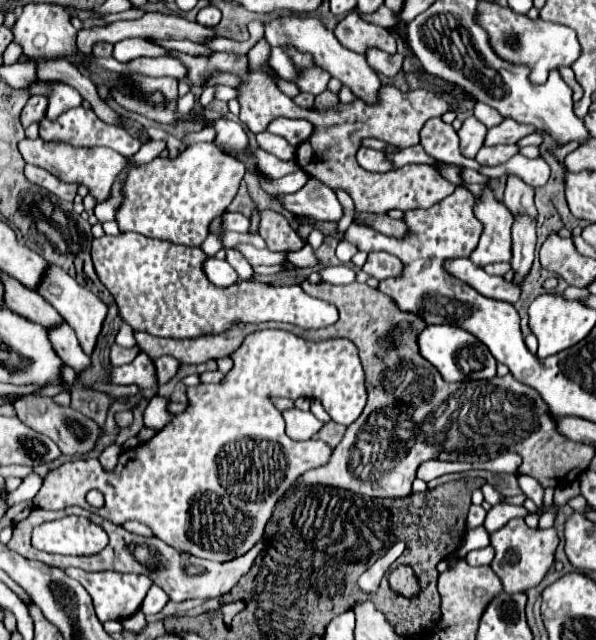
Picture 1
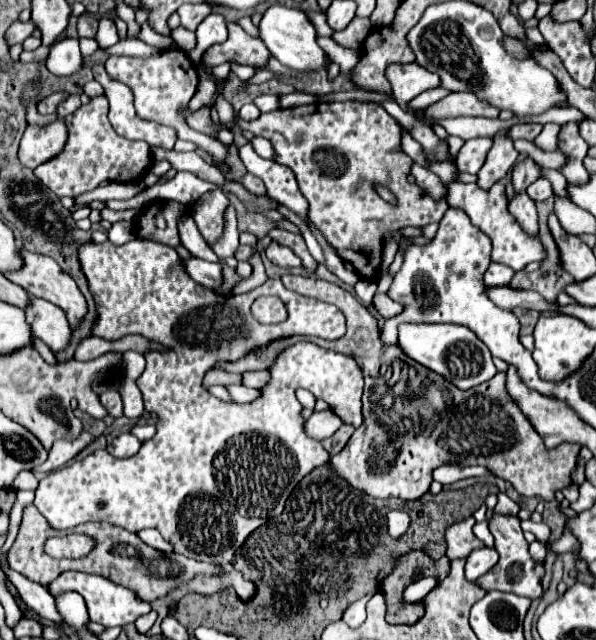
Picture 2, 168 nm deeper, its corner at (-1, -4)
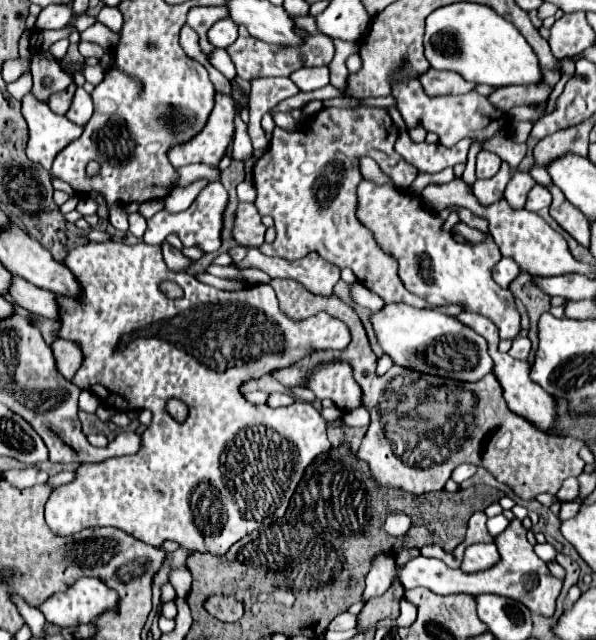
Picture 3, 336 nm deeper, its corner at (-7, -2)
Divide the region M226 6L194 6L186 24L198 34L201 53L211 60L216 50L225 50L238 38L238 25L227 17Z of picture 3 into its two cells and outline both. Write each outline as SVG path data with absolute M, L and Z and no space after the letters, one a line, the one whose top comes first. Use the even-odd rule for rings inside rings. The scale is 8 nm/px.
M194 6L186 14L186 24L198 34L201 53L211 60L217 49L208 42L209 28L219 20L224 20L228 15L226 6Z
M228 17L219 20L207 32L208 42L217 50L225 50L238 38L238 25Z

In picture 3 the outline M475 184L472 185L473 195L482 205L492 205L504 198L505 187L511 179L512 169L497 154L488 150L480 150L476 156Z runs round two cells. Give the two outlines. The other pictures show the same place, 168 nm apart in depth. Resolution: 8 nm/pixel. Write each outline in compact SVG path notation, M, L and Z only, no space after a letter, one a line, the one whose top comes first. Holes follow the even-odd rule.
M484 149L480 150L476 158L477 179L491 178L494 174L497 174L502 164L502 160L497 154Z
M502 161L502 164L497 172L491 178L475 180L472 185L473 195L482 205L492 205L493 202L498 202L504 198L505 187L511 179L512 169Z

